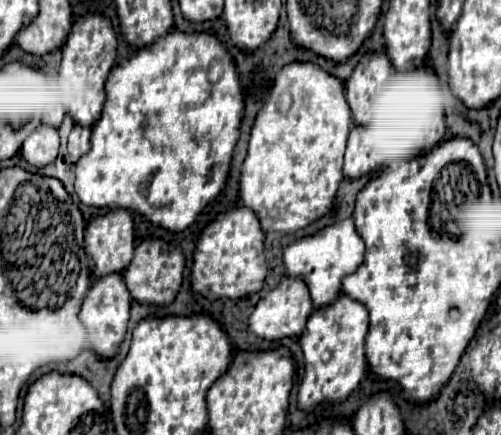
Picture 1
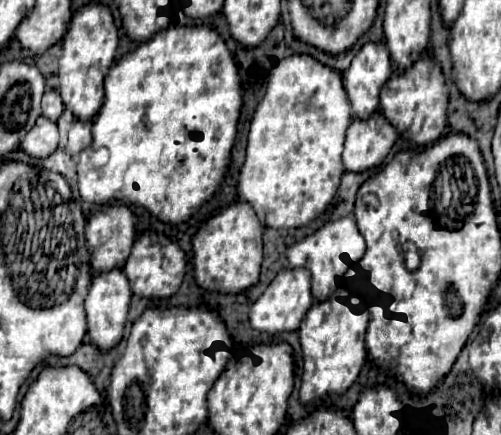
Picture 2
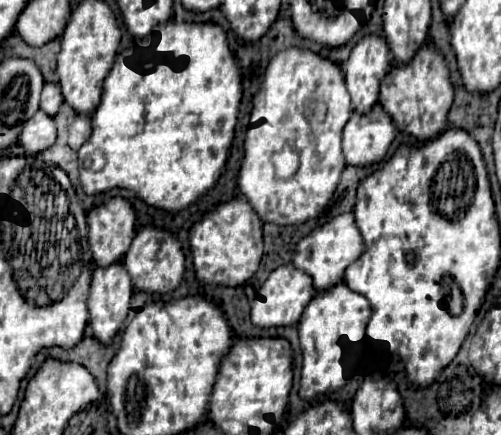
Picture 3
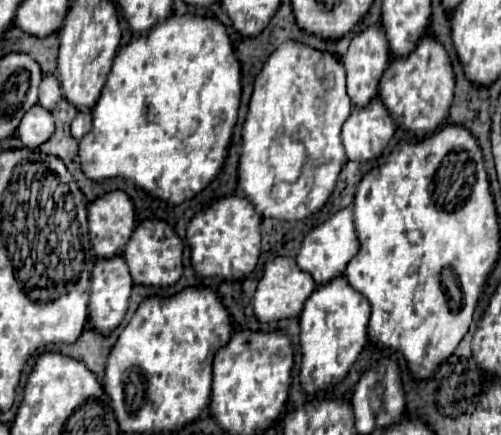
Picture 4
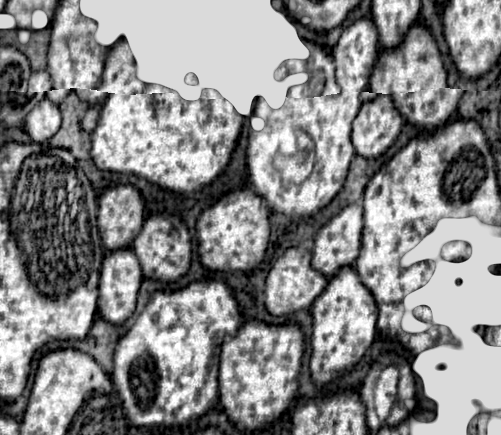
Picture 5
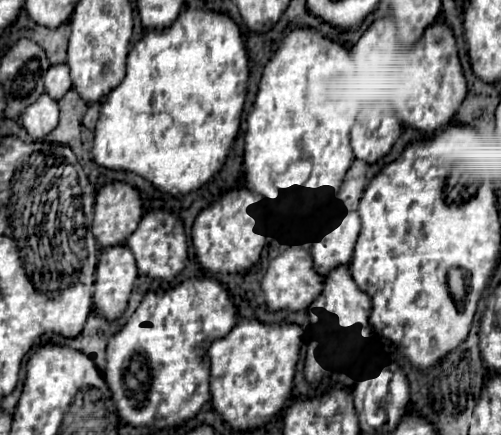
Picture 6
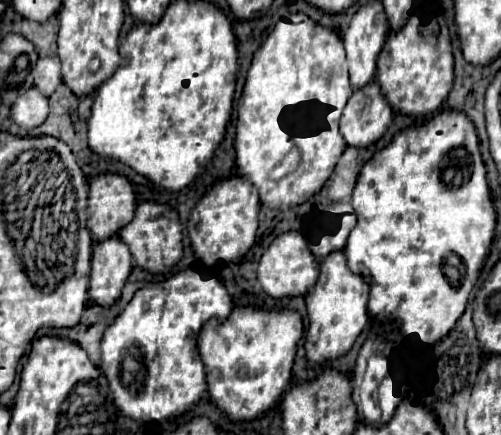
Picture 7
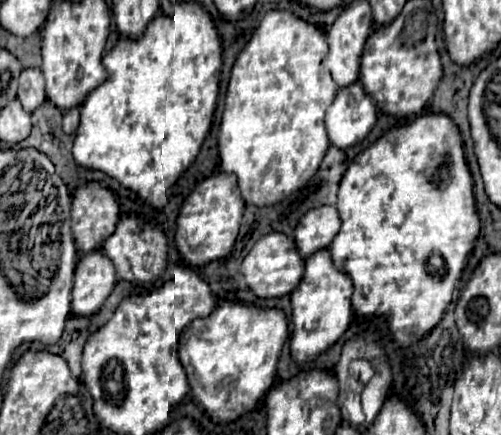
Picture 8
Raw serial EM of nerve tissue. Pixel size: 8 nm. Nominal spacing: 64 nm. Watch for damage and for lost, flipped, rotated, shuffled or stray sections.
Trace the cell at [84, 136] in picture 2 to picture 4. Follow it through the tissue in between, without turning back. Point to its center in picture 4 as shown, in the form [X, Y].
[83, 122]

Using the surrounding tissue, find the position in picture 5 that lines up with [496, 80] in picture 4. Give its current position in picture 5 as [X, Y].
[487, 81]

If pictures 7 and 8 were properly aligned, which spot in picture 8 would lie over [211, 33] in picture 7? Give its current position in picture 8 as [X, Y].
[196, 38]

